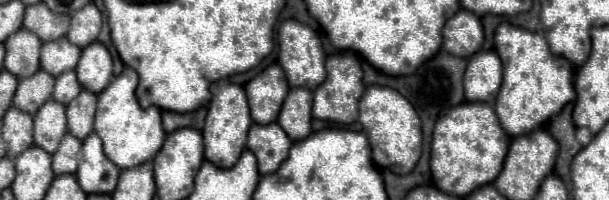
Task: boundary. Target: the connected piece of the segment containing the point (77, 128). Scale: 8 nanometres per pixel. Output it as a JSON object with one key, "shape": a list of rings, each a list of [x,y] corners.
{"shape":[[[82,90],[76,100],[66,106],[68,116],[68,132],[80,140],[84,140],[92,132],[96,112],[96,94]]]}

